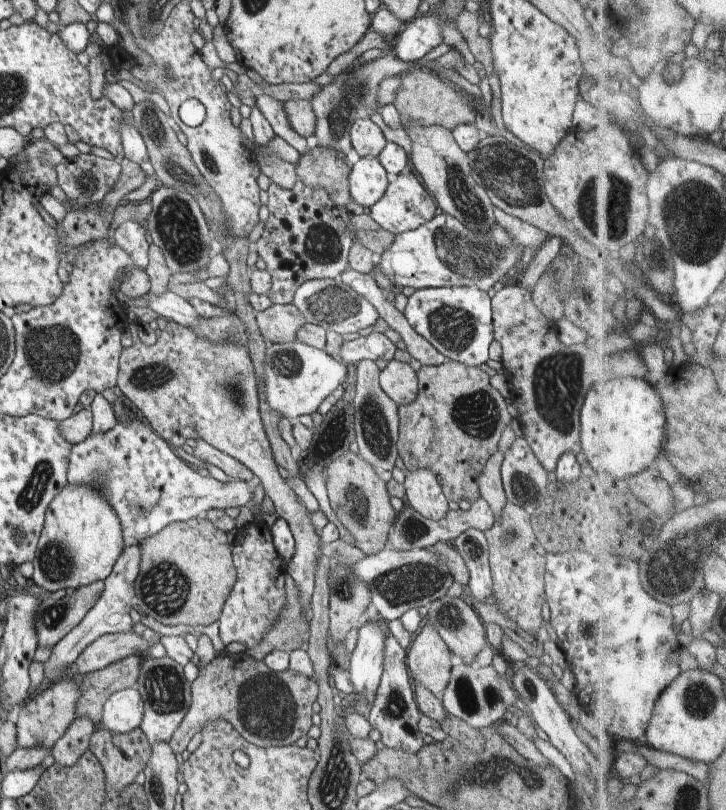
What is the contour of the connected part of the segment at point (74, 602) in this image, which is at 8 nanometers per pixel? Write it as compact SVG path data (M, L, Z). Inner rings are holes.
M103 580L76 589L72 596L60 600L42 600L33 616L37 647L54 647L71 632L94 607L104 591Z

